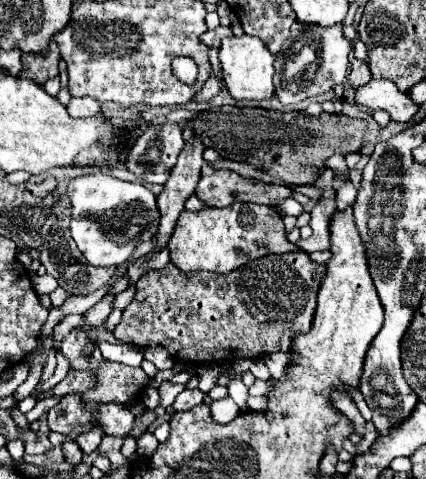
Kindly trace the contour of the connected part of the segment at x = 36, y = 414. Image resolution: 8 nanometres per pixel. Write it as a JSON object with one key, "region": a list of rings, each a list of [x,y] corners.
{"region":[[[60,396],[49,397],[40,401],[37,401],[36,406],[28,413],[25,414],[28,423],[33,422],[40,418],[44,413],[47,413],[52,407],[56,406],[60,402]]]}

